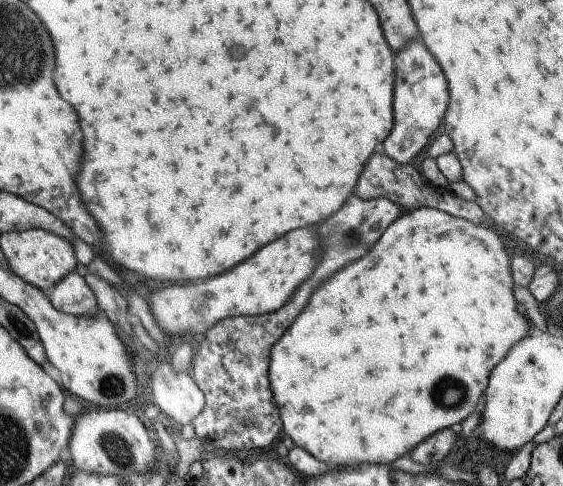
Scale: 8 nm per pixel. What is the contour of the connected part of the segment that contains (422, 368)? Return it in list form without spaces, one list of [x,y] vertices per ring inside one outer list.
[[[428,207],[402,212],[386,227],[366,256],[348,264],[346,268],[330,276],[320,288],[312,291],[303,311],[270,349],[269,387],[279,410],[281,430],[297,447],[316,460],[331,468],[342,468],[361,465],[362,462],[389,465],[396,458],[408,455],[419,442],[434,432],[460,423],[476,410],[476,406],[478,409],[481,406],[490,371],[519,340],[532,331],[529,320],[516,309],[512,286],[510,258],[504,251],[502,240],[489,226],[477,225]]]

